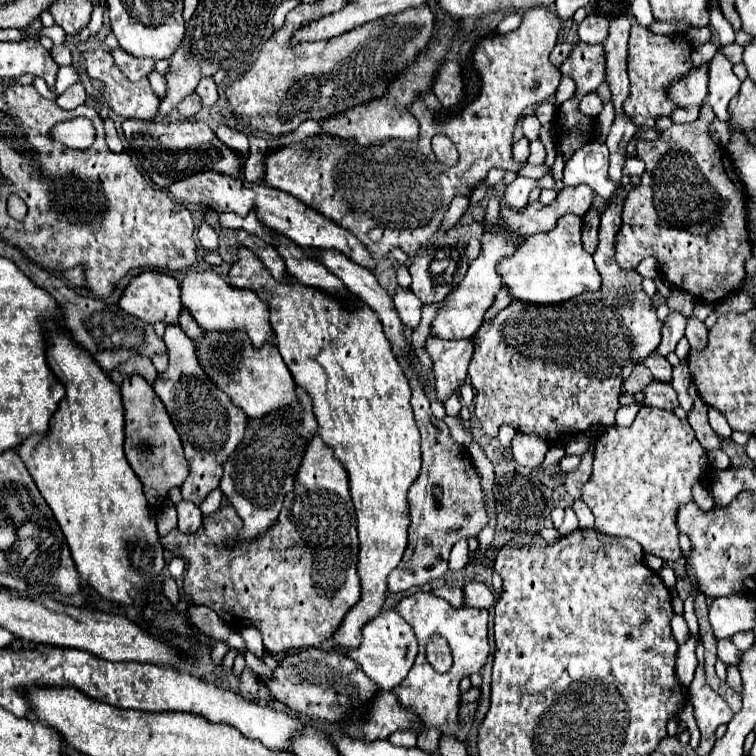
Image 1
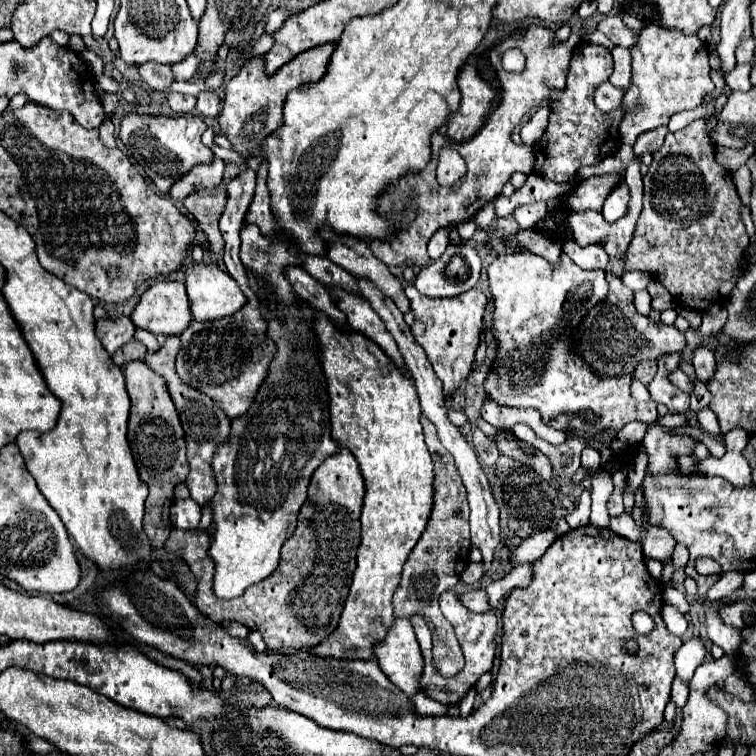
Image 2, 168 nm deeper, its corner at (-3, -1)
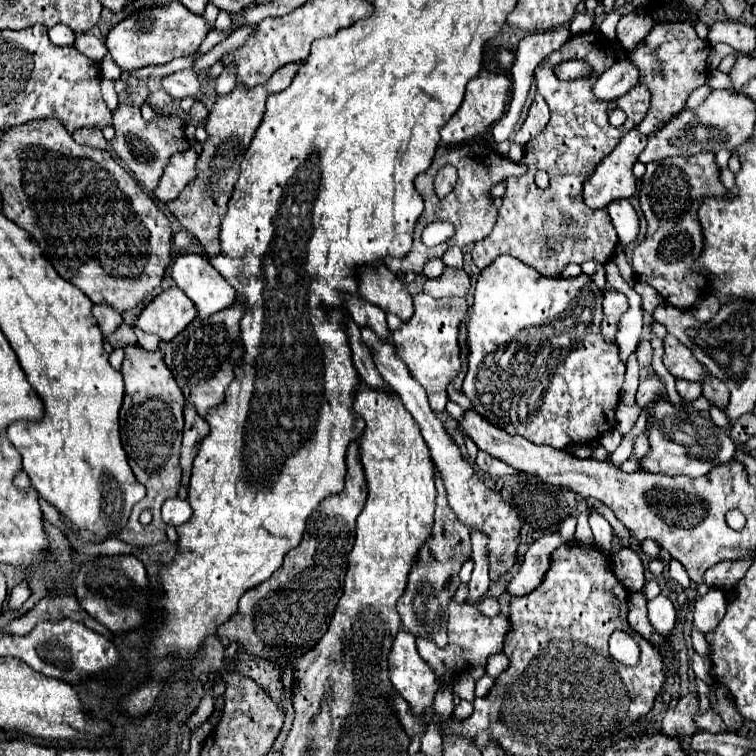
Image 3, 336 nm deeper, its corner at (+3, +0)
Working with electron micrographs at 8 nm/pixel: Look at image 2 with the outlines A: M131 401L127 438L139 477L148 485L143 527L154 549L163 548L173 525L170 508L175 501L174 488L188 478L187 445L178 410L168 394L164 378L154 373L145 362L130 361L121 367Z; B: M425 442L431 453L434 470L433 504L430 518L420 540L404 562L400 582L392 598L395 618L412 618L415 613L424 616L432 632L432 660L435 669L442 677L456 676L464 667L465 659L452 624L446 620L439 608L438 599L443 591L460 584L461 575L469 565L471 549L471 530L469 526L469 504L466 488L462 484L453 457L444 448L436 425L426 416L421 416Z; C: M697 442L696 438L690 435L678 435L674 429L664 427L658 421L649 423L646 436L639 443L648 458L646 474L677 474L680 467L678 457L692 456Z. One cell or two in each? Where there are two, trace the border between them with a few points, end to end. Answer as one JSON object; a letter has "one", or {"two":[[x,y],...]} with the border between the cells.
{"A":"one","B":"one","C":"one"}

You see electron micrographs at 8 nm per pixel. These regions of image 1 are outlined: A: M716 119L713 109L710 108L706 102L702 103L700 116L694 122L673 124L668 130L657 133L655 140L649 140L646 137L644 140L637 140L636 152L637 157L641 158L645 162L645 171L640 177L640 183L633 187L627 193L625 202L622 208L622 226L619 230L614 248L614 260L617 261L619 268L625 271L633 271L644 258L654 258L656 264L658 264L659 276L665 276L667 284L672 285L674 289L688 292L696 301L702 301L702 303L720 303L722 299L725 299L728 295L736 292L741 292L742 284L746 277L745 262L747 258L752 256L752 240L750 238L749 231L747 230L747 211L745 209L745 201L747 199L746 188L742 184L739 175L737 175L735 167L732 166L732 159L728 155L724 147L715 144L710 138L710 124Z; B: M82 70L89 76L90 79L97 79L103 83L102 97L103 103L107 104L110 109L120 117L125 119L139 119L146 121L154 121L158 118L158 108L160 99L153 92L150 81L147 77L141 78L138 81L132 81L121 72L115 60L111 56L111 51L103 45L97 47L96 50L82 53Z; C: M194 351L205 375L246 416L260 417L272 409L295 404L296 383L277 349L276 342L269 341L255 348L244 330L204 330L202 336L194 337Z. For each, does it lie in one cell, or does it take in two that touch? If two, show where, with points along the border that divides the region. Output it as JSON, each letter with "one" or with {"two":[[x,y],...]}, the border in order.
{"A":"one","B":"one","C":"one"}

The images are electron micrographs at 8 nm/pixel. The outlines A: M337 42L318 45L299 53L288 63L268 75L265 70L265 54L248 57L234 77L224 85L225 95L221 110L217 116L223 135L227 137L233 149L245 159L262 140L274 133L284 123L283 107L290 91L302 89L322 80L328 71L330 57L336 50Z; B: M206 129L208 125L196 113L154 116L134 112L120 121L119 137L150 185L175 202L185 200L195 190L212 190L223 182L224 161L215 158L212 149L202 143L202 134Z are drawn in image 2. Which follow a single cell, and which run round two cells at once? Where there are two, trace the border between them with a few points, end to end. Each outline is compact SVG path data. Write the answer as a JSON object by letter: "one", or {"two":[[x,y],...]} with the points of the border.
{"A":"one","B":{"two":[[215,159],[207,163],[196,164],[189,169],[169,189],[168,194]]}}

